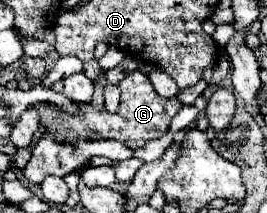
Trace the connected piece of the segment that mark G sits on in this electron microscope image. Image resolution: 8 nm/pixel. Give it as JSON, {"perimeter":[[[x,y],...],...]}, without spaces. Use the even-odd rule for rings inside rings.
{"perimeter":[[[135,69],[121,81],[121,103],[115,113],[109,113],[107,109],[95,109],[91,103],[79,103],[77,113],[69,113],[53,103],[35,103],[39,117],[45,125],[43,133],[51,133],[55,141],[63,143],[75,143],[77,139],[83,141],[97,141],[97,139],[115,139],[125,143],[131,149],[143,147],[151,139],[159,139],[169,131],[173,115],[183,107],[177,97],[165,99],[161,97],[149,77]]]}

